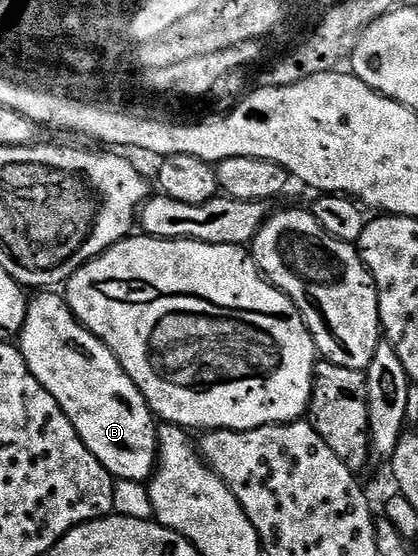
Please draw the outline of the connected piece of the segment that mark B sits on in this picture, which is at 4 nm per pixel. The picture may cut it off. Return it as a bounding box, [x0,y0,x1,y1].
[16,291,158,482]

